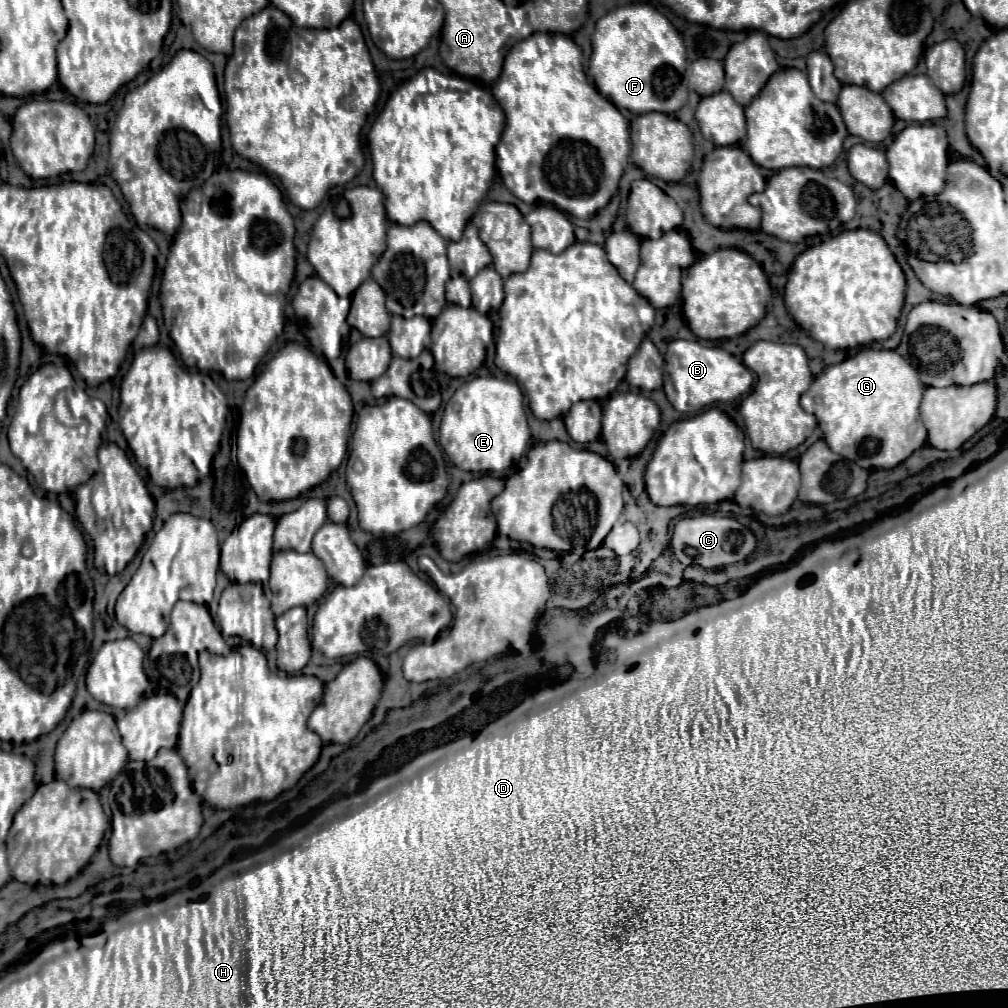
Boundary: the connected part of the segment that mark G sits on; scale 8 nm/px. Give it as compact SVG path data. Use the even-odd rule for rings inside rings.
M862 349L846 361L824 369L802 395L800 405L818 419L824 441L834 453L854 461L864 469L892 469L926 443L926 427L920 423L918 413L924 389L926 387L920 383L916 369L896 351Z

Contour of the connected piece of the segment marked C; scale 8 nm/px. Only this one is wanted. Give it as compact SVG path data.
M700 515L680 519L672 535L672 551L682 565L700 565L704 569L716 569L746 559L756 549L756 537L748 527L732 517Z

